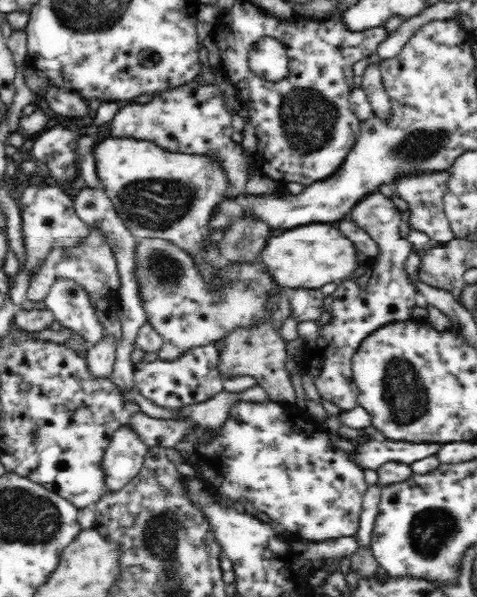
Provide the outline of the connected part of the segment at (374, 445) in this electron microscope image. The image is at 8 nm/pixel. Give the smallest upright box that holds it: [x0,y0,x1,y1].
[350,440,440,470]

